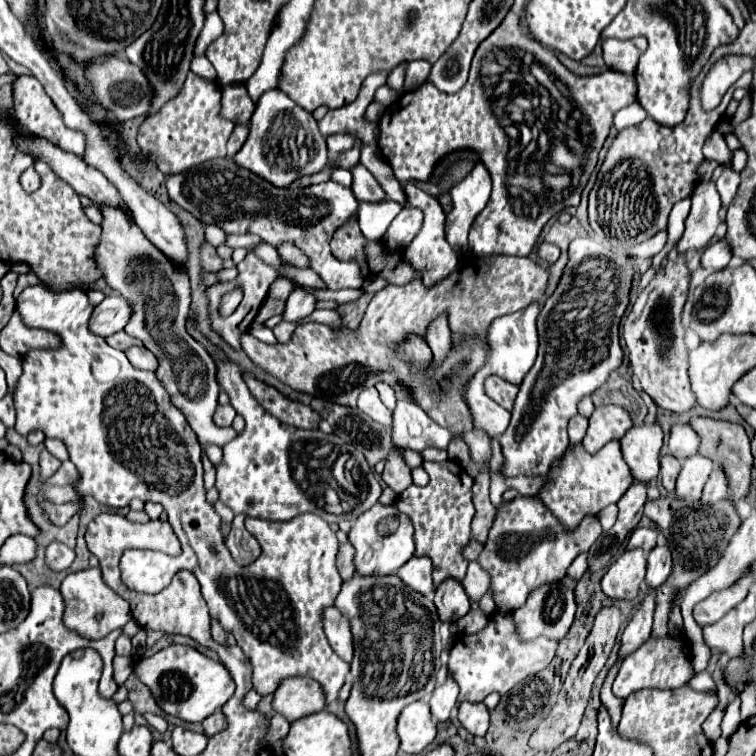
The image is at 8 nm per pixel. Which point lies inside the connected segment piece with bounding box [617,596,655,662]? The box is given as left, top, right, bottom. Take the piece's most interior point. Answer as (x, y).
(638, 631)

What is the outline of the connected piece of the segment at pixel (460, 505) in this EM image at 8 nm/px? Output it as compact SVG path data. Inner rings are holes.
M423 462L425 472L429 474L429 484L419 487L412 484L397 496L395 506L407 514L415 526L415 554L429 556L432 560L432 578L435 587L443 580L455 578L463 580L467 570L467 560L461 556L461 548L469 542L469 524L473 520L475 508L471 502L472 477L455 462Z

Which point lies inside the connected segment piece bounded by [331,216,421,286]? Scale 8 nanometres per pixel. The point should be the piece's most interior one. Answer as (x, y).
(376, 260)

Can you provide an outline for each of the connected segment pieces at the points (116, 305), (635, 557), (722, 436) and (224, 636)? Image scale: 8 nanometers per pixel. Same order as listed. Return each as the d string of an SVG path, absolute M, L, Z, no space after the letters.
M107 296L101 304L93 308L91 320L89 320L89 330L97 336L111 336L117 330L123 330L125 324L129 322L131 308L125 298L121 296Z
M641 548L627 550L613 562L601 580L601 588L609 598L633 600L645 580L645 552Z
M693 416L689 424L699 434L699 440L701 440L699 454L709 458L713 464L721 466L723 472L727 474L729 490L731 490L731 502L735 504L737 500L745 498L749 494L751 468L753 468L753 456L751 456L751 450L749 450L749 436L745 434L745 428L741 424L735 424L735 422L703 418L703 416Z
M211 620L211 636L213 636L213 640L215 640L217 644L223 644L223 646L233 646L233 644L235 644L233 636L231 636L229 632L225 632L225 630L217 624L217 620Z

